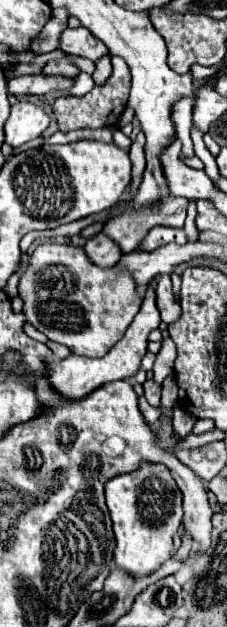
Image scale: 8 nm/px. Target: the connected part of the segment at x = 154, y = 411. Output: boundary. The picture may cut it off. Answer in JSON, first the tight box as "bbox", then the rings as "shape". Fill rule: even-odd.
{"bbox":[140,397,162,425],"shape":[[[140,397],[140,411],[144,415],[144,419],[148,421],[148,425],[154,425],[160,417],[162,417],[162,411],[158,407],[152,407],[148,405],[148,401],[144,397]]]}

